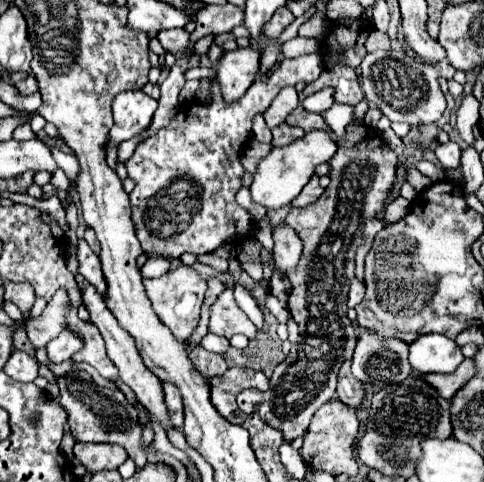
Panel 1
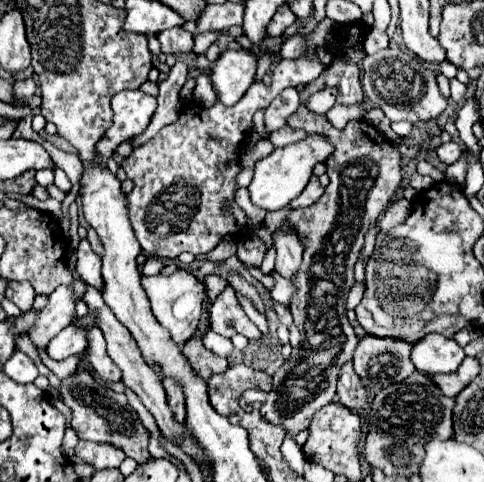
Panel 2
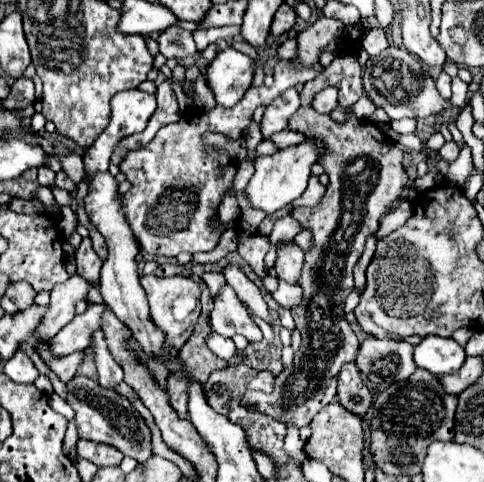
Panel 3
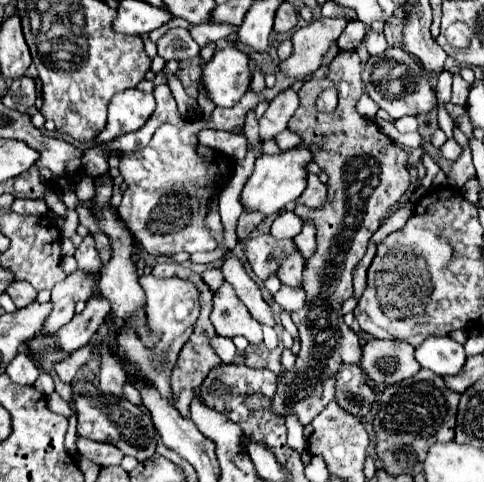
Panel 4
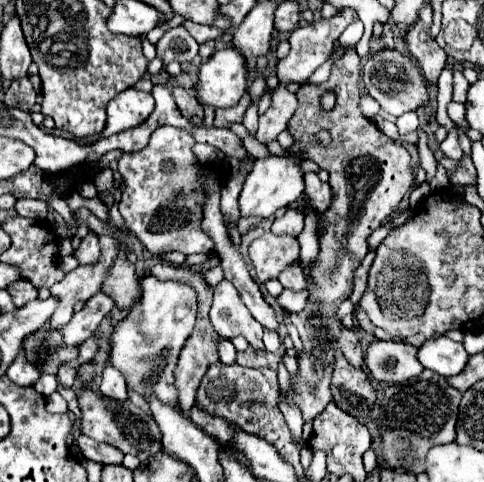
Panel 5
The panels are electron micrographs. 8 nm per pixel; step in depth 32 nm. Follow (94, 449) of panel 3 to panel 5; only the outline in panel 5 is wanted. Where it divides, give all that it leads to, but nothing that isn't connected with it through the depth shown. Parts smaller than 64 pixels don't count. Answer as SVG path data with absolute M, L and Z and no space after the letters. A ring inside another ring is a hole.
M84 434L76 442L78 442L80 452L84 454L86 460L94 460L100 464L120 464L124 458L124 454L118 448L112 448L110 444L100 444Z

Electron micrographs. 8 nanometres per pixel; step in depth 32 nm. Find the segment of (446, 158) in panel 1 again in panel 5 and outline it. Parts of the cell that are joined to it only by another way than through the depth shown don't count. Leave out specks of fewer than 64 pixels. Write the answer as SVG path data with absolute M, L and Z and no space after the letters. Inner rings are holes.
M452 128L446 136L446 140L440 144L442 152L452 158L452 160L462 160L462 148L460 148L460 142L458 142L458 128Z

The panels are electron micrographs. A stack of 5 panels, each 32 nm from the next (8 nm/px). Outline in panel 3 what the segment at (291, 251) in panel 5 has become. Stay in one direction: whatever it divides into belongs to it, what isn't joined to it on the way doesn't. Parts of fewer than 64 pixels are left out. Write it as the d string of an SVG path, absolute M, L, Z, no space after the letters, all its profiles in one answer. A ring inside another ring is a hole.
M264 234L246 236L246 238L240 238L240 242L238 242L240 256L250 264L254 274L260 278L266 278L270 274L270 270L264 264L264 258L272 246L274 244L272 244L270 236L264 236Z

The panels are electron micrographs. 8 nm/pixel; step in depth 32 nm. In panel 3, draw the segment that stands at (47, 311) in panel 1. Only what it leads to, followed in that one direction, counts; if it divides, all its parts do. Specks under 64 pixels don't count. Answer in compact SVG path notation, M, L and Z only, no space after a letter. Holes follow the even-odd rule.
M78 272L72 274L70 280L66 280L64 284L56 284L56 288L52 290L52 296L50 296L50 310L42 318L40 326L36 328L34 338L50 340L52 336L56 336L56 332L60 328L64 328L76 316L74 306L78 300L88 298L90 288L92 288L92 284L88 280L84 280Z

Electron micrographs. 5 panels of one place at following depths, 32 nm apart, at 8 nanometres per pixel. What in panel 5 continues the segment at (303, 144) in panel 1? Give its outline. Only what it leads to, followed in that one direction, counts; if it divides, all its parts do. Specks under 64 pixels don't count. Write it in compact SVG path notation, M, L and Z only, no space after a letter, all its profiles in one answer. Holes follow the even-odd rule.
M268 156L264 160L256 160L252 172L246 176L244 188L240 192L238 204L240 204L240 216L248 218L270 218L278 208L282 206L290 206L294 204L302 192L304 192L304 174L302 170L296 166L296 160L300 160L300 156Z

